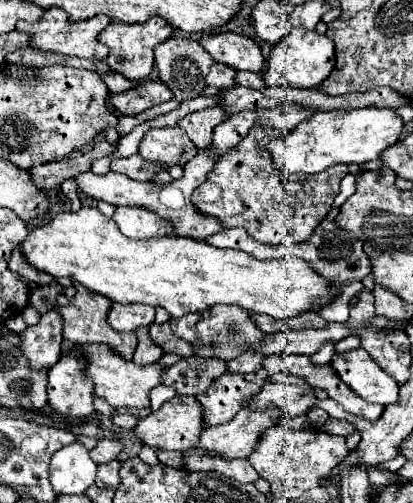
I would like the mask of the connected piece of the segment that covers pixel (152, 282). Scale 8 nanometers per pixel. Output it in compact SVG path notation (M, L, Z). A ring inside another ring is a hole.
M81 208L77 212L59 212L49 222L29 230L29 236L21 244L21 252L27 262L51 274L53 278L73 278L87 290L107 296L111 302L121 304L147 304L161 306L171 318L181 318L187 312L203 312L213 304L241 304L245 310L257 314L269 314L273 318L293 318L299 312L313 310L313 298L329 296L331 284L323 280L305 260L301 258L279 258L279 260L257 260L241 250L217 248L207 242L177 236L153 236L147 240L133 240L119 232L117 224L97 212L97 208Z

